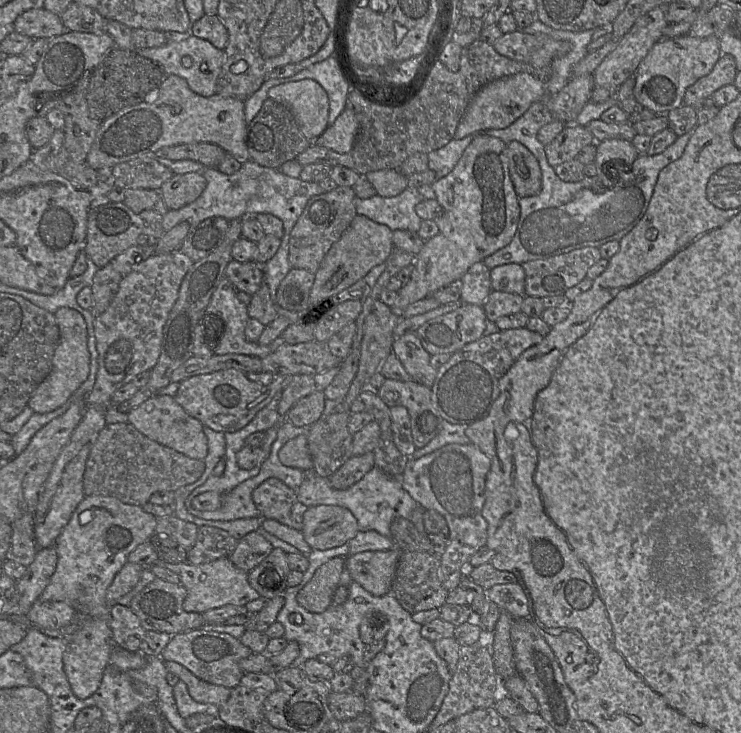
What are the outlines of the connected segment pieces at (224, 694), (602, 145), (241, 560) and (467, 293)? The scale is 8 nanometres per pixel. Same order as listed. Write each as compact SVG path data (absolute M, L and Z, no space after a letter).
M164 661L164 664L168 672L176 675L186 684L190 696L197 702L212 704L218 707L229 698L230 688L203 681L177 662Z
M604 139L602 141L597 141L596 149L596 155L593 163L595 163L597 167L603 167L603 169L606 169L607 175L608 171L611 170L611 163L615 164L613 168L617 170L618 166L623 162L625 162L627 167L629 167L630 164L639 156L639 153L633 144L630 141L623 139Z
M253 531L238 540L238 544L229 558L237 568L249 573L273 549L274 547L266 538L258 531Z
M482 262L473 264L459 280L461 302L483 306L492 291L490 269Z

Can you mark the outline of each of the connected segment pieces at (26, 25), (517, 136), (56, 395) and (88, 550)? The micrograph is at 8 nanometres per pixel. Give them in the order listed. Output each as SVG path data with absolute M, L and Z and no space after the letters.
M30 9L22 13L14 22L14 32L36 38L53 38L69 30L60 15L46 9Z
M547 99L533 103L528 110L504 129L488 129L481 133L501 139L505 144L518 141L528 148L538 159L546 157L545 146L537 139L540 128L547 123L542 120L542 110L547 107Z
M60 308L54 313L59 327L59 343L55 349L52 370L32 393L28 406L36 413L49 413L65 405L72 395L87 380L90 373L90 353L88 350L87 324L78 311Z
M86 495L55 542L58 555L56 570L39 600L63 601L84 614L79 616L81 627L70 637L63 655L64 671L73 693L80 699L87 699L98 690L114 646L109 626L112 604L106 599L107 589L116 574L128 562L129 554L156 533L156 525L157 518L144 511L141 506L127 504L111 496Z

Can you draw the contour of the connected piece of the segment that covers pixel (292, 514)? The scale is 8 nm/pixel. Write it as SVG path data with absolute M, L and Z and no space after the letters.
M269 478L256 487L252 499L261 518L276 520L296 530L303 527L307 506L302 504L294 490L277 478Z

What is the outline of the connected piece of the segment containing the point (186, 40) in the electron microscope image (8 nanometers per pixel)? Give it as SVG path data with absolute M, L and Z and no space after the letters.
M190 34L169 35L169 42L163 46L139 49L138 54L158 62L166 75L177 75L186 80L189 88L198 95L209 97L217 93L217 79L225 62L225 54L201 38Z

